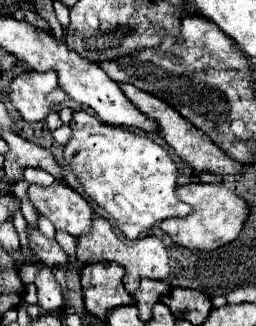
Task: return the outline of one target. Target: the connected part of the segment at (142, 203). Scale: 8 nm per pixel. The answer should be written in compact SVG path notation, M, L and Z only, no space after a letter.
M74 112L70 128L72 138L64 146L66 162L72 166L86 194L112 216L128 240L136 240L142 232L166 218L188 216L192 212L192 208L176 196L176 164L166 148L156 144L150 136L108 126L86 112Z

